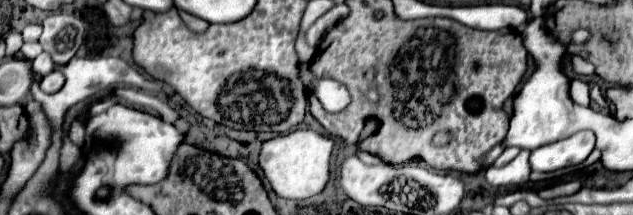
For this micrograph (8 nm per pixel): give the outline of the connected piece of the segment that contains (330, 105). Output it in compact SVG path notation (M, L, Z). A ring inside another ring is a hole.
M302 64L300 70L302 70L302 80L306 84L306 90L316 92L318 100L322 102L322 106L328 112L340 112L342 108L348 106L350 94L340 82L336 82L336 80L316 80L308 70L308 64Z

